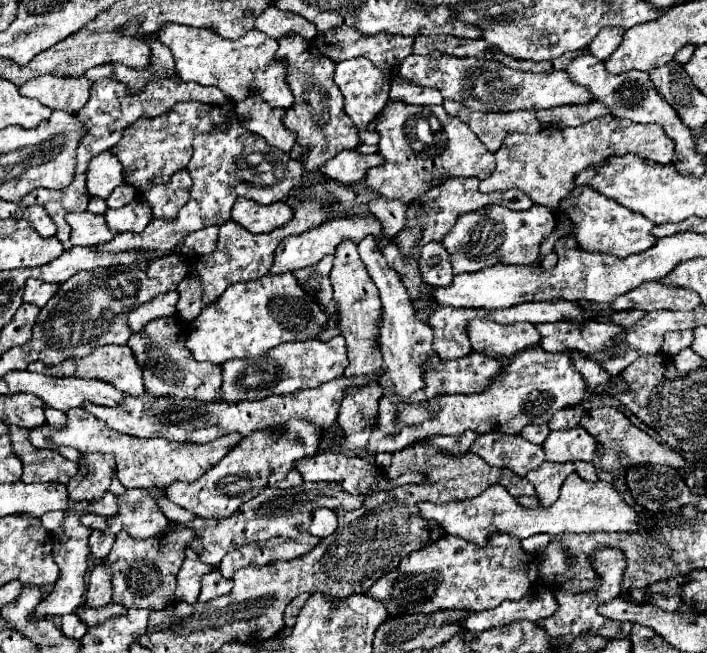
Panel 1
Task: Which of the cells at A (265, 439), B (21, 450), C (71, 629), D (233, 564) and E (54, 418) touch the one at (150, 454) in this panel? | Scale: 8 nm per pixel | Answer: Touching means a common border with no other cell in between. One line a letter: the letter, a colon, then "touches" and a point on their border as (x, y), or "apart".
A: touches (207, 470)
B: touches (36, 447)
C: apart
D: apart
E: touches (62, 425)

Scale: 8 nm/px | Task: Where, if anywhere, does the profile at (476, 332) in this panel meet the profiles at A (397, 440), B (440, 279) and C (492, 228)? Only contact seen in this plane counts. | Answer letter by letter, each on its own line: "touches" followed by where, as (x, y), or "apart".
A: touches (525, 350)
B: apart
C: apart

